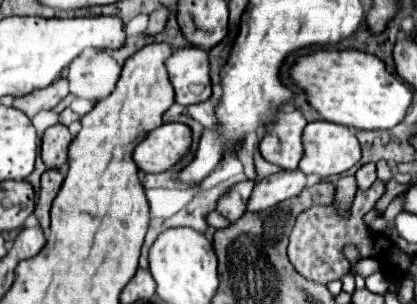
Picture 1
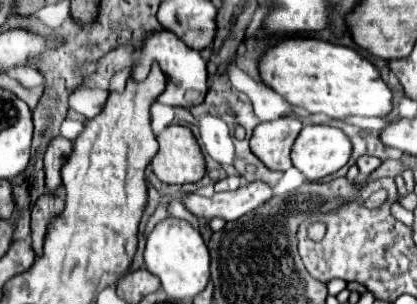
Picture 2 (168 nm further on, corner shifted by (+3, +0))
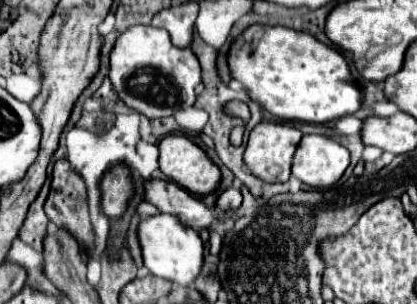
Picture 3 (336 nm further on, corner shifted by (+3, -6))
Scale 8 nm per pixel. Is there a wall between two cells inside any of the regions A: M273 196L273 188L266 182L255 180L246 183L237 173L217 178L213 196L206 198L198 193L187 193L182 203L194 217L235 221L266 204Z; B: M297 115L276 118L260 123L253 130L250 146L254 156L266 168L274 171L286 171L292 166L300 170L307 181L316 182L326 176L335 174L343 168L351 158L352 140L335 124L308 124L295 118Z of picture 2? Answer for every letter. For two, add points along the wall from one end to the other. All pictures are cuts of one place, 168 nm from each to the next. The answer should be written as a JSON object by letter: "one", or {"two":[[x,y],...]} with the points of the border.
{"A":{"two":[[245,182],[234,190],[215,192]]},"B":{"two":[[305,122],[290,149],[289,156],[292,165]]}}

